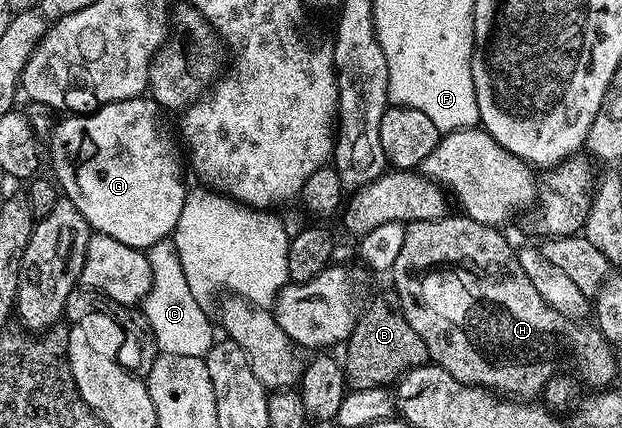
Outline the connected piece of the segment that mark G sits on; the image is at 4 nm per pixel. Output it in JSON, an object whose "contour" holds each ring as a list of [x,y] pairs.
{"contour":[[[149,96],[103,103],[96,109],[83,118],[66,118],[53,127],[48,137],[49,173],[95,233],[112,236],[128,247],[148,250],[173,233],[188,193],[174,136],[161,106]]]}

